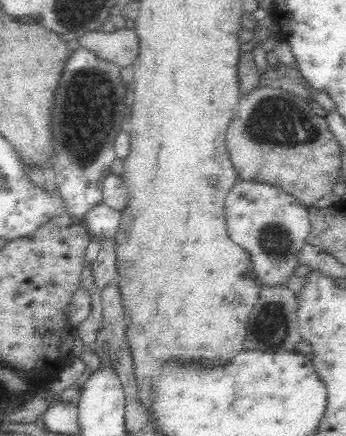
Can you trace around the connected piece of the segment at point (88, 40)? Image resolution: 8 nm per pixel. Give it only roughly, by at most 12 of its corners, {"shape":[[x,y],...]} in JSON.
{"shape":[[134,28],[81,33],[77,41],[120,70],[139,54]]}

